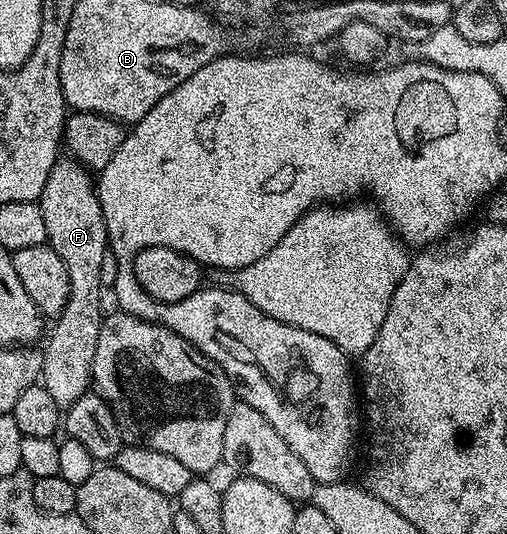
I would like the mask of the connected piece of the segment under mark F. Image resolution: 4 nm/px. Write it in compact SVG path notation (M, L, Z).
M75 158L57 159L56 165L50 170L50 178L46 178L46 186L42 190L38 201L42 210L42 218L46 221L46 234L48 235L48 247L62 258L62 266L68 271L68 301L64 303L64 309L55 317L52 333L48 336L48 345L42 348L44 361L40 371L42 383L54 397L54 402L62 410L67 410L71 404L78 402L90 390L92 384L92 367L94 366L94 346L98 346L98 330L102 319L100 312L100 293L102 287L99 282L99 272L102 270L102 262L109 255L108 235L106 234L106 222L102 218L102 206L96 193L94 176Z

